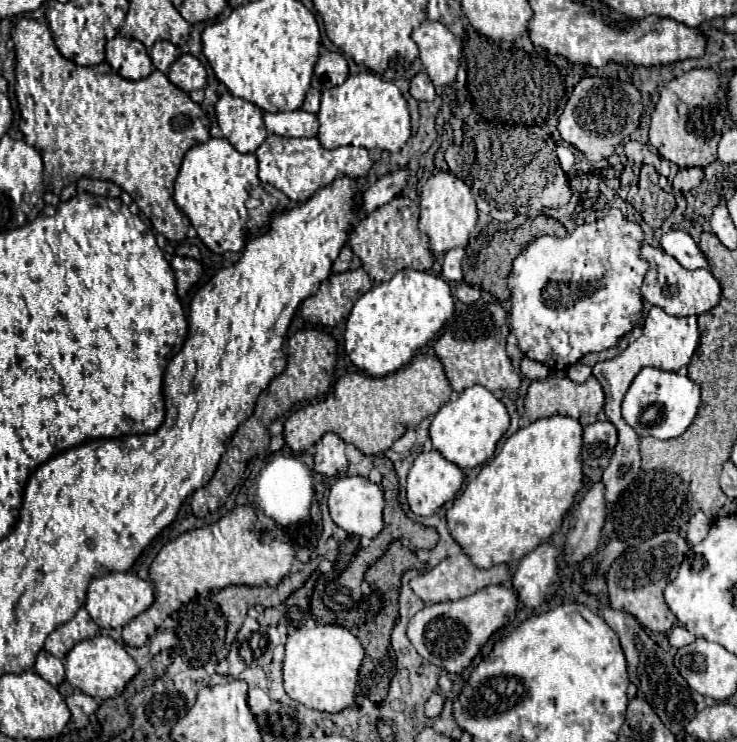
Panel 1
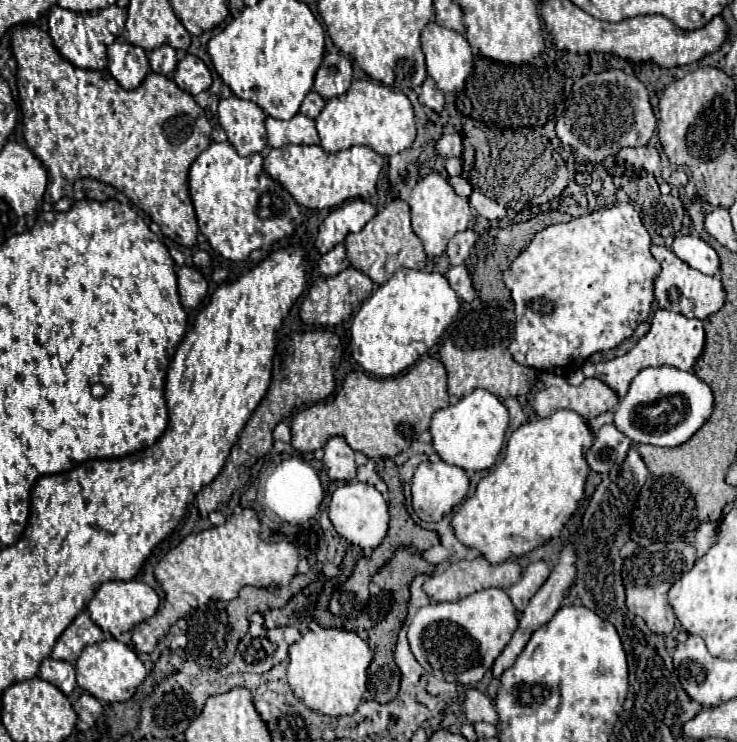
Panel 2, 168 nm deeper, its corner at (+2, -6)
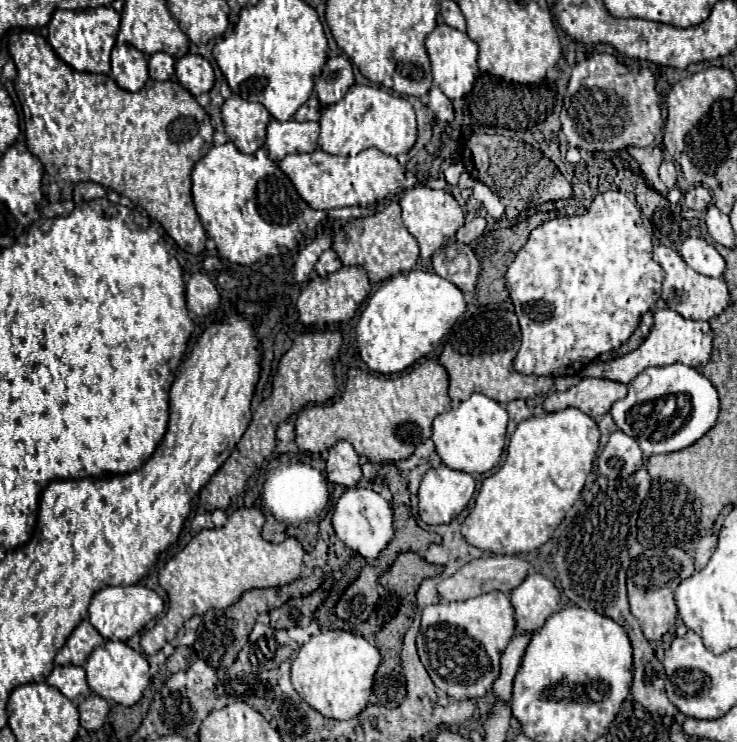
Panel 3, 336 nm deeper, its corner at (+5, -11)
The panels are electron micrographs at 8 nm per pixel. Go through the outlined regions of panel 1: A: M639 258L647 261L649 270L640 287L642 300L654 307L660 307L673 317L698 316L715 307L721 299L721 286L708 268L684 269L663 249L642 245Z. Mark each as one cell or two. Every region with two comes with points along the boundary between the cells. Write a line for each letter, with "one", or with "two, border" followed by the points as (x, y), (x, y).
A: one

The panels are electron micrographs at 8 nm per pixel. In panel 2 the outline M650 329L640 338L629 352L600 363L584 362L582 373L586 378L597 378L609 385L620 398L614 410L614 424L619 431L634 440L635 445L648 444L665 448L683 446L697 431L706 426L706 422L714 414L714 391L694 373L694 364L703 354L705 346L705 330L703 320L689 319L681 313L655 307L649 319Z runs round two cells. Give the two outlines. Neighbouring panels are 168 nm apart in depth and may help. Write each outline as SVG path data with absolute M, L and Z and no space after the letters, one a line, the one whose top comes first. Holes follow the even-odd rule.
M655 307L649 322L651 326L649 331L625 355L610 360L602 360L600 363L592 363L589 360L584 362L582 373L585 377L600 379L611 389L614 389L619 398L623 398L628 392L631 380L642 369L670 365L683 371L693 370L697 358L704 351L706 335L703 320L689 319L681 313Z
M663 365L642 369L631 380L627 394L620 398L618 407L614 410L614 424L619 431L634 440L635 445L673 448L683 446L697 431L702 430L711 414L714 414L714 391L709 385L693 370L683 371L675 366Z

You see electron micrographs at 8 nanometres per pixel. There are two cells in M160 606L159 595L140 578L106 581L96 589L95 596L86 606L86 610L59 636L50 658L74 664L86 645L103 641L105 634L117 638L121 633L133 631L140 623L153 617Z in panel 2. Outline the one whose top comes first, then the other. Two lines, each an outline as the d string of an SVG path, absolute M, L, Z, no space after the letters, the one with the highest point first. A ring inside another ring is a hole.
M134 578L106 581L96 589L95 596L86 606L86 610L95 625L109 637L117 638L121 633L133 631L140 623L153 617L160 606L159 595L140 578Z
M85 610L59 636L50 658L74 664L86 645L101 642L105 637L104 631L91 621Z

